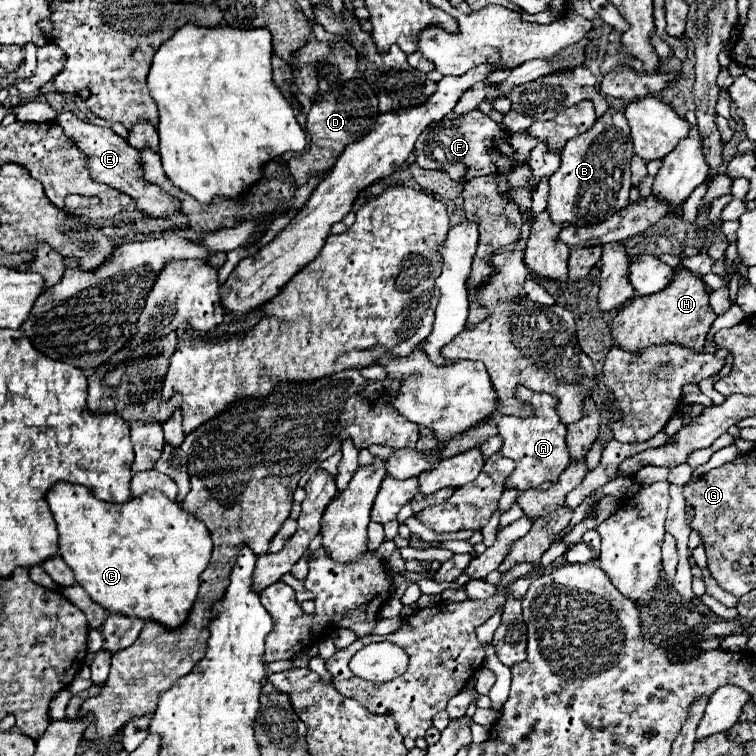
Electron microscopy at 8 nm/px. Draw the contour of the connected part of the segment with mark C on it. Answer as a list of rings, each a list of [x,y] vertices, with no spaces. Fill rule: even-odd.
[[[59,482],[47,494],[47,502],[59,530],[59,554],[93,602],[109,612],[135,616],[145,622],[155,620],[169,630],[179,628],[183,620],[187,620],[199,592],[199,576],[207,568],[213,550],[211,534],[203,522],[155,490],[127,504],[107,504],[97,500],[93,492],[83,486]]]

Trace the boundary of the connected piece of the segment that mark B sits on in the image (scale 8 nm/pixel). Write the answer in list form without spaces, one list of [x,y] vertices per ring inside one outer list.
[[[609,108],[591,130],[571,138],[561,152],[561,166],[549,180],[547,210],[553,224],[591,226],[607,220],[615,212],[623,210],[631,192],[631,164],[633,144],[629,138],[627,118]]]

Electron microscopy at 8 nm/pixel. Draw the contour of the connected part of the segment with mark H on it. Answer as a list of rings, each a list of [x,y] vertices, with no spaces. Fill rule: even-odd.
[[[679,266],[675,270],[675,280],[671,282],[671,288],[667,288],[665,292],[657,292],[655,296],[639,296],[629,300],[611,320],[609,328],[613,344],[619,344],[619,348],[629,350],[631,354],[639,354],[645,348],[659,344],[679,344],[693,352],[703,352],[707,332],[715,318],[717,314],[709,306],[709,294],[703,280]]]

